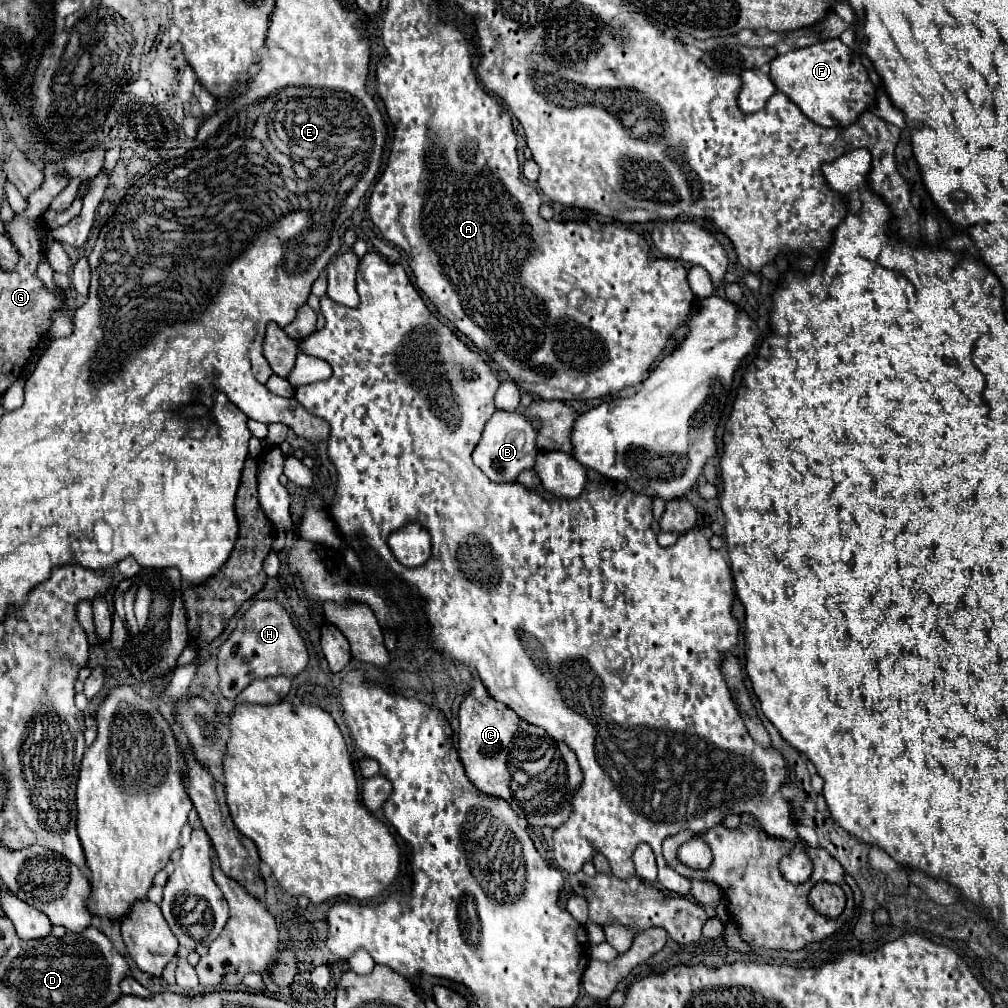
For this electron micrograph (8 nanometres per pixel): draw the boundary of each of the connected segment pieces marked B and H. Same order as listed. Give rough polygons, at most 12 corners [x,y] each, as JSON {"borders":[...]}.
{"borders":[[[496,411],[472,459],[496,483],[532,469],[538,425]],[[256,601],[218,653],[218,689],[294,677],[308,651],[276,601]]]}

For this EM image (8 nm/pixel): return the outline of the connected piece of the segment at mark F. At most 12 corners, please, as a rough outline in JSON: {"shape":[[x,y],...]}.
{"shape":[[840,39],[778,55],[770,79],[822,127],[876,101]]}

